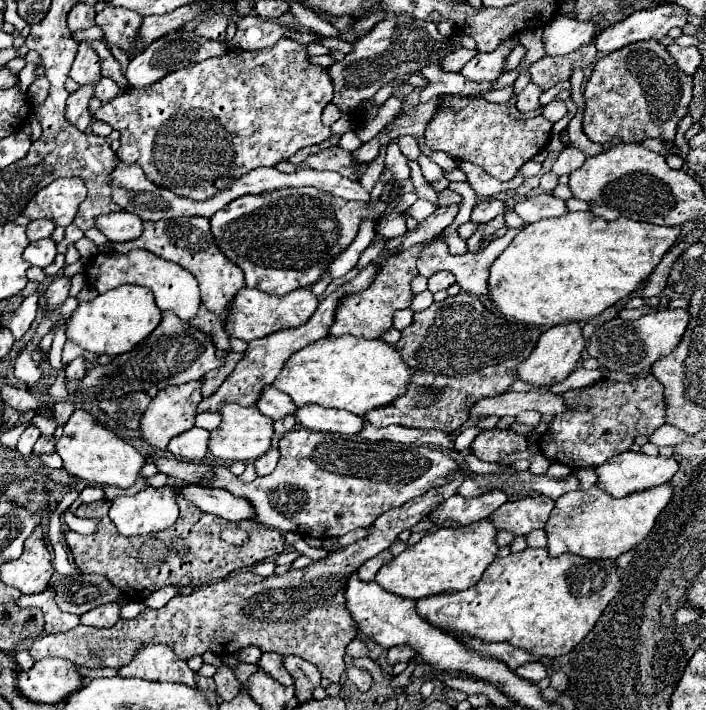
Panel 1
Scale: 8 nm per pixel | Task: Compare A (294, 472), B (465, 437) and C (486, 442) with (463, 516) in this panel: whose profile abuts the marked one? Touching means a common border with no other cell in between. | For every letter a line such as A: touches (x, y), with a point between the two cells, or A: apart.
A: touches (498, 487)
B: apart
C: apart

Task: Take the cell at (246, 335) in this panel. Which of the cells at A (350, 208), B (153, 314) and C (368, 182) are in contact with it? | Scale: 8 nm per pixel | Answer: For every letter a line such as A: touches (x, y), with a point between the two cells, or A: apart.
A: touches (275, 294)
B: apart
C: apart

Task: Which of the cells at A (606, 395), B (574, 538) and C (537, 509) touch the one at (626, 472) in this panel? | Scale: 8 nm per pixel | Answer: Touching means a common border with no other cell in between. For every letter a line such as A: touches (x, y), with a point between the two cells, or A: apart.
A: touches (611, 457)
B: touches (628, 494)
C: apart

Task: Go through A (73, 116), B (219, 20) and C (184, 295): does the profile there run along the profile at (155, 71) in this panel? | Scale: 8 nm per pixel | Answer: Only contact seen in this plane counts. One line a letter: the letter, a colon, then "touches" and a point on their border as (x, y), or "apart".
A: apart
B: touches (208, 38)
C: apart

